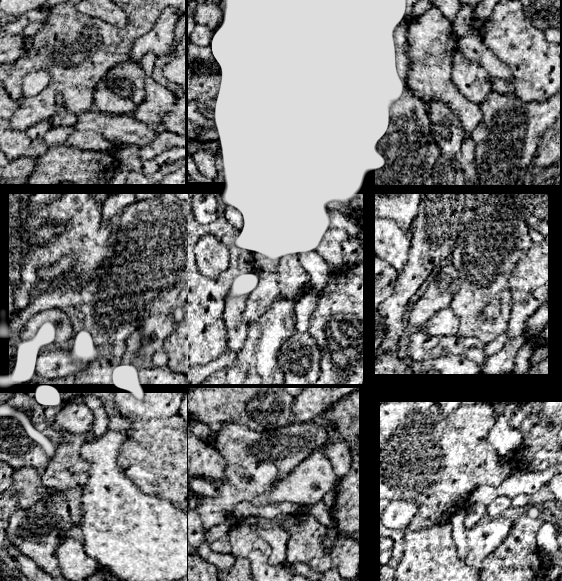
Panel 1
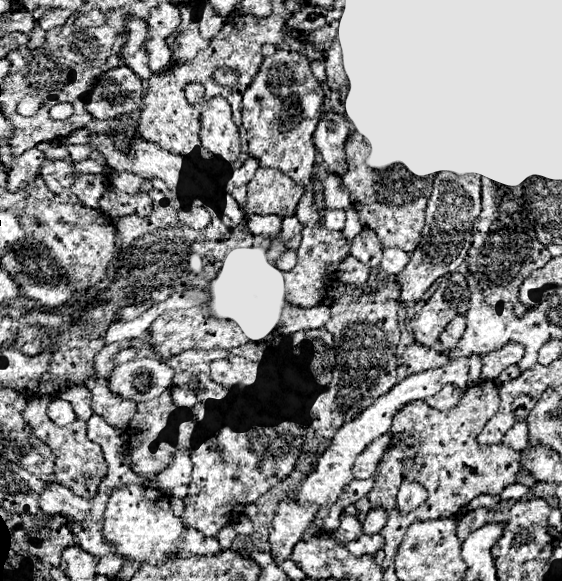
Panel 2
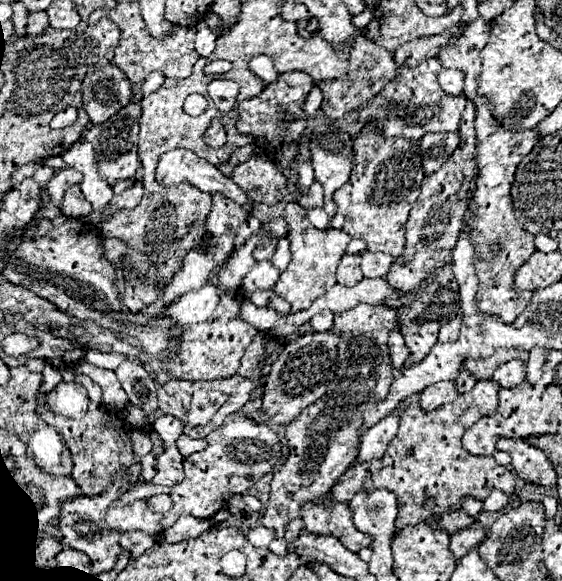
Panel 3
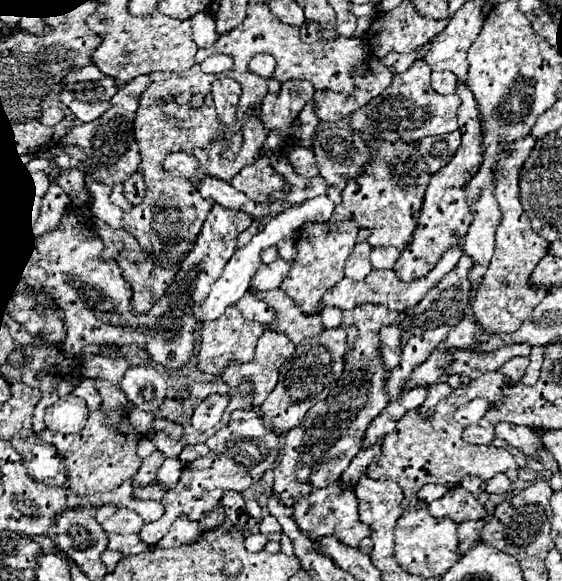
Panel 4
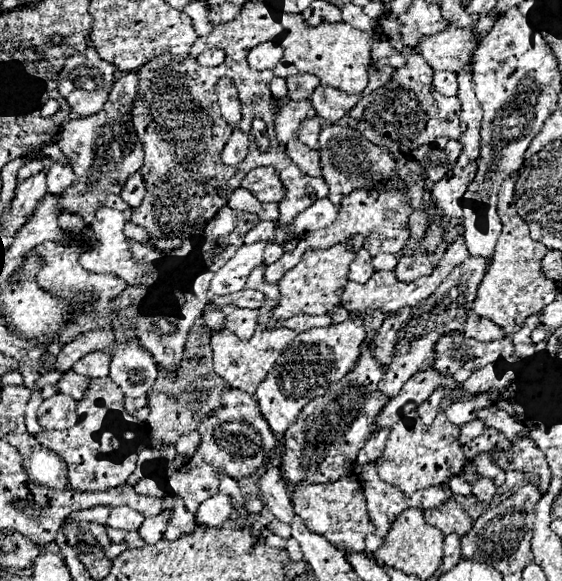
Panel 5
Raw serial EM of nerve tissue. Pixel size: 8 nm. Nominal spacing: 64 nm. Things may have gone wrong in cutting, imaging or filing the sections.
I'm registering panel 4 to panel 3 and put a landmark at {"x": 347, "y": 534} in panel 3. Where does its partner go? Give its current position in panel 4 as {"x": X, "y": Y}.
{"x": 348, "y": 529}

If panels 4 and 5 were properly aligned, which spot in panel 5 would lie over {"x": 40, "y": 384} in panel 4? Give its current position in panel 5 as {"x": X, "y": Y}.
{"x": 27, "y": 385}

